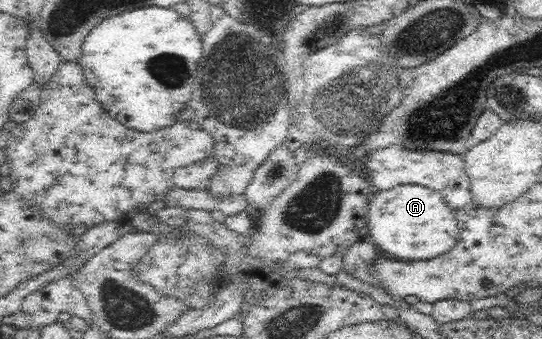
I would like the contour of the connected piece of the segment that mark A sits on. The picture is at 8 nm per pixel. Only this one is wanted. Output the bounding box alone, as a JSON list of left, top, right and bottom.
[367,185,456,260]

